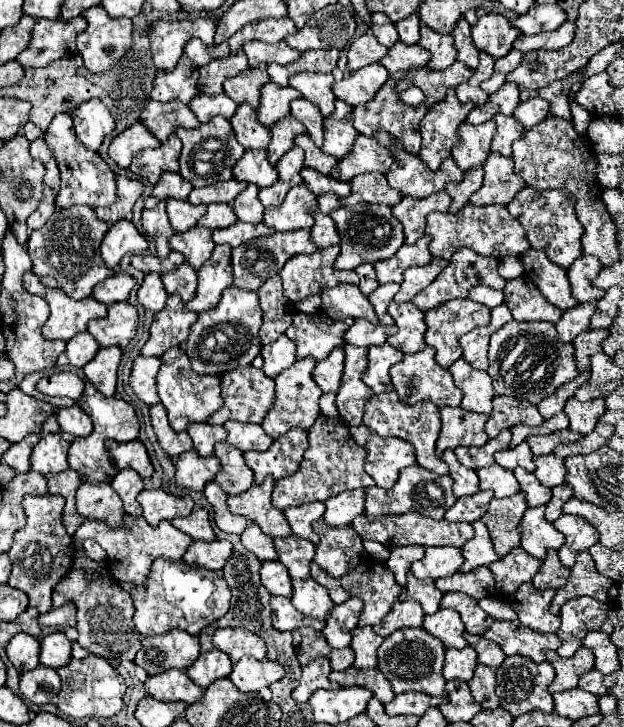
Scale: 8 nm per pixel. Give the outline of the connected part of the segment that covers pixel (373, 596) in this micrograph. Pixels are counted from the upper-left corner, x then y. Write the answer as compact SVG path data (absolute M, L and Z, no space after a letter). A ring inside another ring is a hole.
M360 563L340 579L342 587L364 601L360 627L378 625L392 611L394 601L400 597L402 587L394 581L392 571L382 563Z

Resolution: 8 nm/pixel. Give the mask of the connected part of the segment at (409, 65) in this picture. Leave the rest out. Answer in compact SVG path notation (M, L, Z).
M396 41L394 47L388 49L388 55L384 59L380 59L380 65L384 65L388 69L388 75L394 77L396 73L408 73L420 67L428 65L428 51L422 49L420 45L406 45L402 41Z

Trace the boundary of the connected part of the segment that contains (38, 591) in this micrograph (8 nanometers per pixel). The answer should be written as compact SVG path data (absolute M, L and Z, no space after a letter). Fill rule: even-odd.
M28 495L22 501L26 513L26 525L16 531L14 543L8 551L12 559L12 573L8 585L22 589L30 597L30 607L38 609L38 613L46 613L52 609L52 589L54 585L72 569L74 563L74 545L72 537L66 533L62 523L64 499L60 495Z

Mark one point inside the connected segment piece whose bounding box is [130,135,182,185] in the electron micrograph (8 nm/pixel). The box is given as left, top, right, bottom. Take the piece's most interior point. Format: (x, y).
(151, 163)

